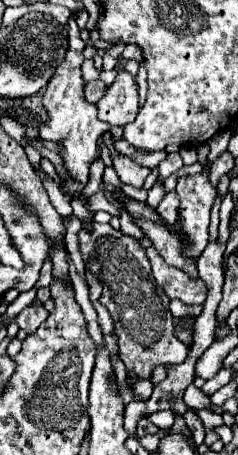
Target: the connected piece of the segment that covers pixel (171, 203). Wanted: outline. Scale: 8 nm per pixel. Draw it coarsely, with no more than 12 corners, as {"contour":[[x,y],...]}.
{"contour":[[167,192],[157,206],[167,224],[177,222],[179,196]]}

